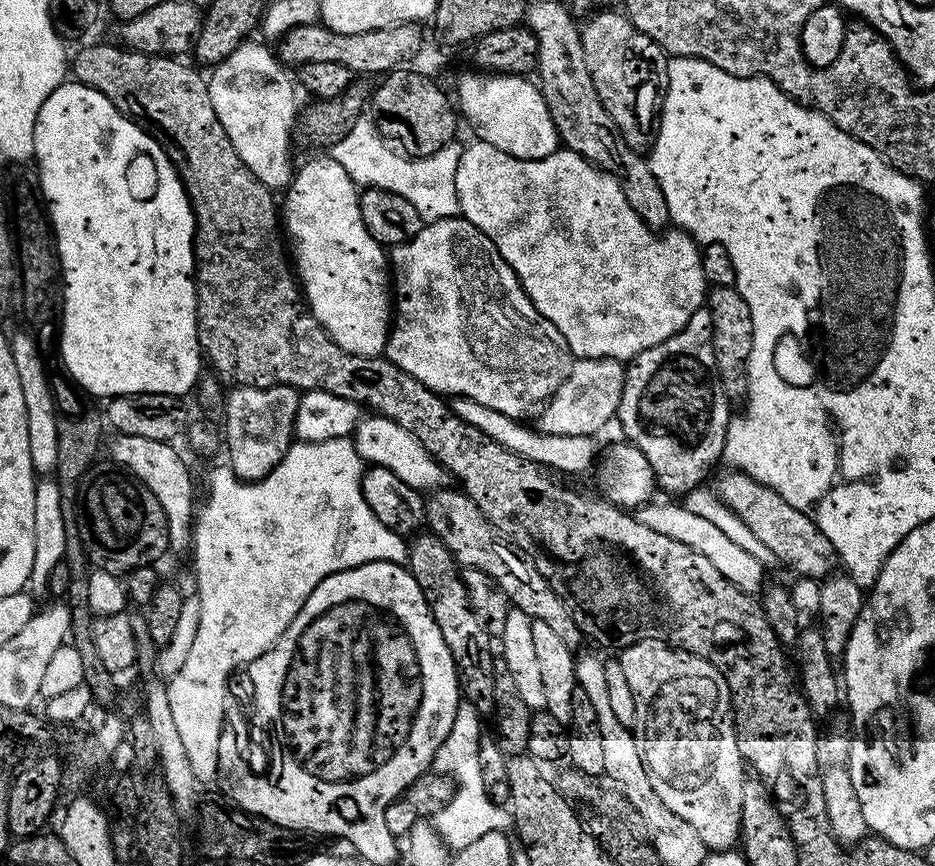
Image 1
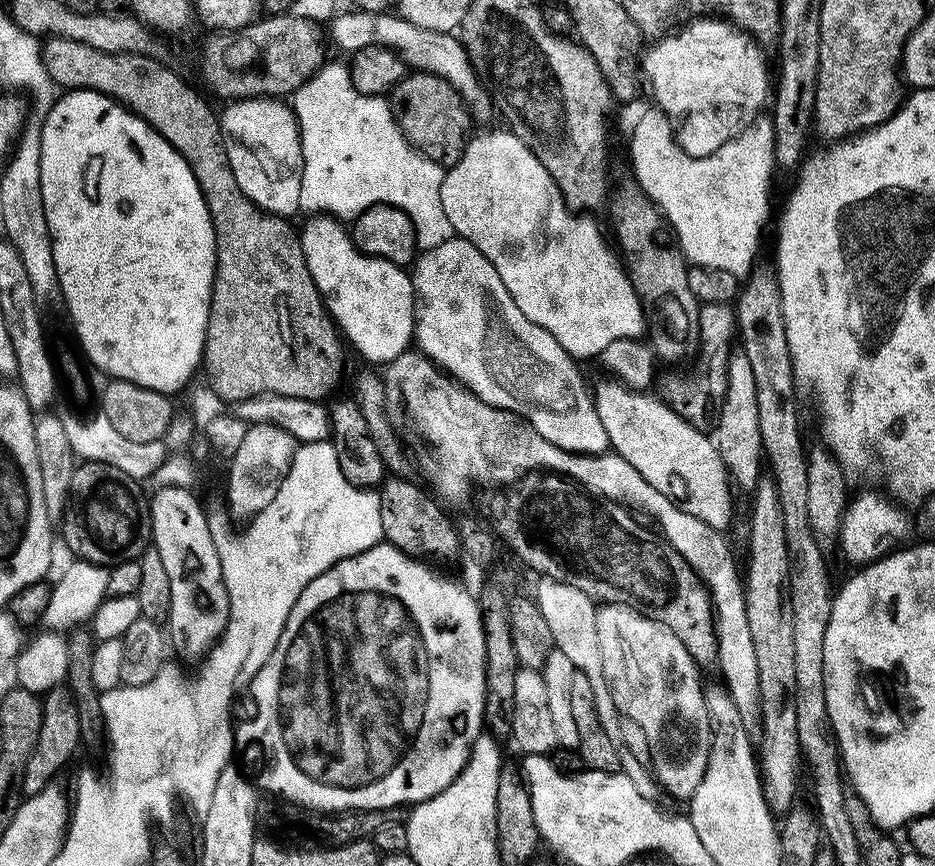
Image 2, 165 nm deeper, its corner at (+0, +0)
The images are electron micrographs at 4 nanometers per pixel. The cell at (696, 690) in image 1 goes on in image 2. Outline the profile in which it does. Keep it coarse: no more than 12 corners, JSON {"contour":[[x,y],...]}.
{"contour":[[597,607],[602,674],[682,802],[707,770],[698,665],[666,626]]}

